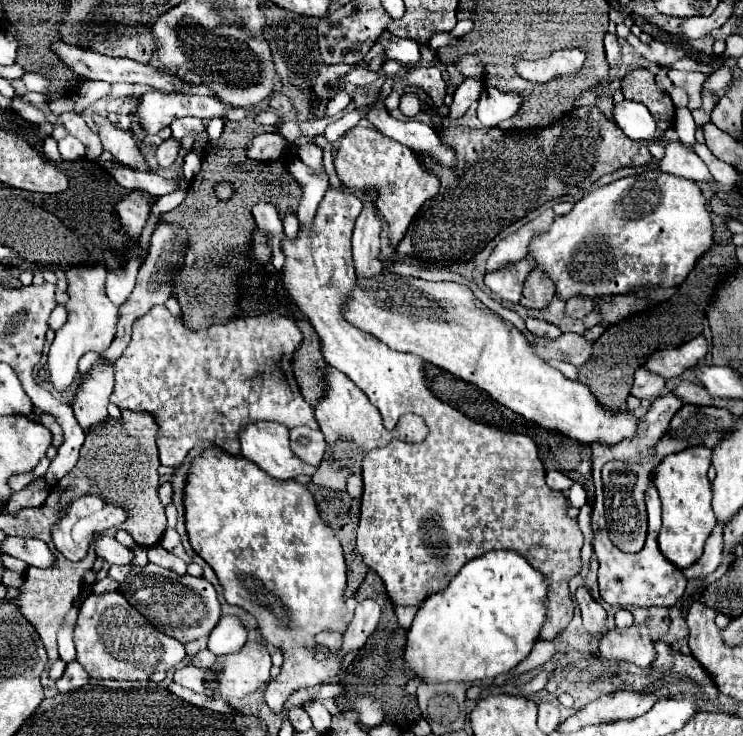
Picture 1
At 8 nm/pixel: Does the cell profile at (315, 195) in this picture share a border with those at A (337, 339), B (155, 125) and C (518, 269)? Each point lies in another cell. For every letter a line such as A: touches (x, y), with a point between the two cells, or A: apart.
A: touches (315, 213)
B: apart
C: apart

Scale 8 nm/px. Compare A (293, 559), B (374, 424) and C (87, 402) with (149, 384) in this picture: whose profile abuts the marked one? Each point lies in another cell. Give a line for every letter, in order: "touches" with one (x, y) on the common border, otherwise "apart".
A: touches (222, 450)
B: touches (314, 418)
C: touches (113, 382)

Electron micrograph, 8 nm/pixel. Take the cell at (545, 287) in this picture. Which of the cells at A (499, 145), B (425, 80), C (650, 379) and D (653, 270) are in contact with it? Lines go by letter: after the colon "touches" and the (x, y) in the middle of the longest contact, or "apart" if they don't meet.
A: apart
B: apart
C: apart
D: touches (549, 278)

